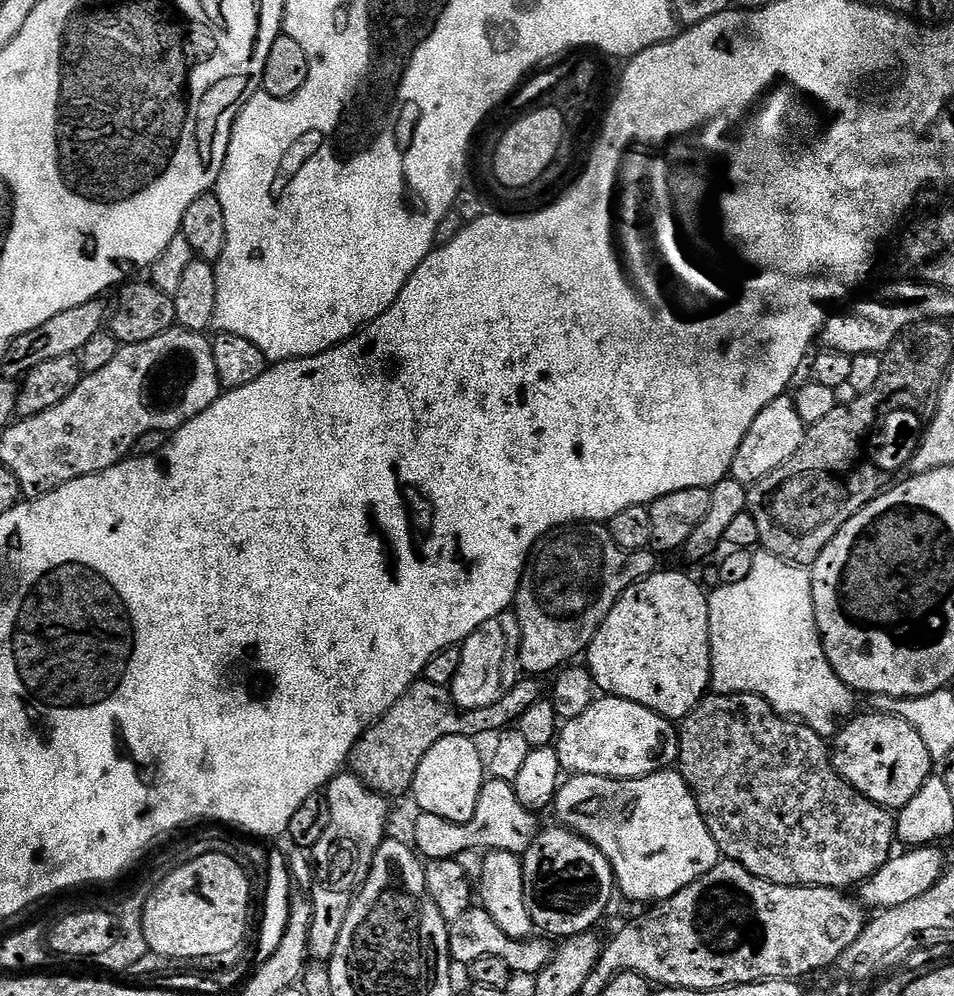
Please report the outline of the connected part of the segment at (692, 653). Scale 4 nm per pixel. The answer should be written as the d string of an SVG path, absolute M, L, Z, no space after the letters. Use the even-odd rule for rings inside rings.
M657 570L637 580L600 623L586 659L593 685L601 693L638 702L673 722L683 720L704 699L712 682L706 592L684 572Z

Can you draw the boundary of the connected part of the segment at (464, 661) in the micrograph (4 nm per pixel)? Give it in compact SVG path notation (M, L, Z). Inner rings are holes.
M509 610L478 626L459 645L458 674L450 685L452 700L462 710L494 706L518 682L520 668L520 623Z

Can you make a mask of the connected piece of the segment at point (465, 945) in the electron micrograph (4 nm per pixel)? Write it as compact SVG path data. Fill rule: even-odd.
M471 906L457 920L451 921L448 926L448 955L452 957L457 965L467 966L474 963L478 958L502 958L502 962L506 962L506 966L510 966L510 970L514 974L520 972L532 972L538 974L544 967L548 965L548 961L553 959L553 945L548 945L547 939L536 940L537 938L525 938L523 940L515 940L510 934L506 934L498 926L498 922L494 922L494 918L490 918L488 911L483 906Z

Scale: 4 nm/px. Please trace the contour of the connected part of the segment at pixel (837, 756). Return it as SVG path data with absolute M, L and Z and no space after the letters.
M875 710L869 713L869 716L853 715L836 733L832 765L840 773L840 777L850 786L857 788L867 800L872 800L889 810L905 808L910 798L914 798L914 794L922 790L928 777L933 775L932 755L930 750L926 750L926 742L922 742L922 737L918 735L918 730L914 730L914 726L902 722L902 718L897 716L885 716Z

